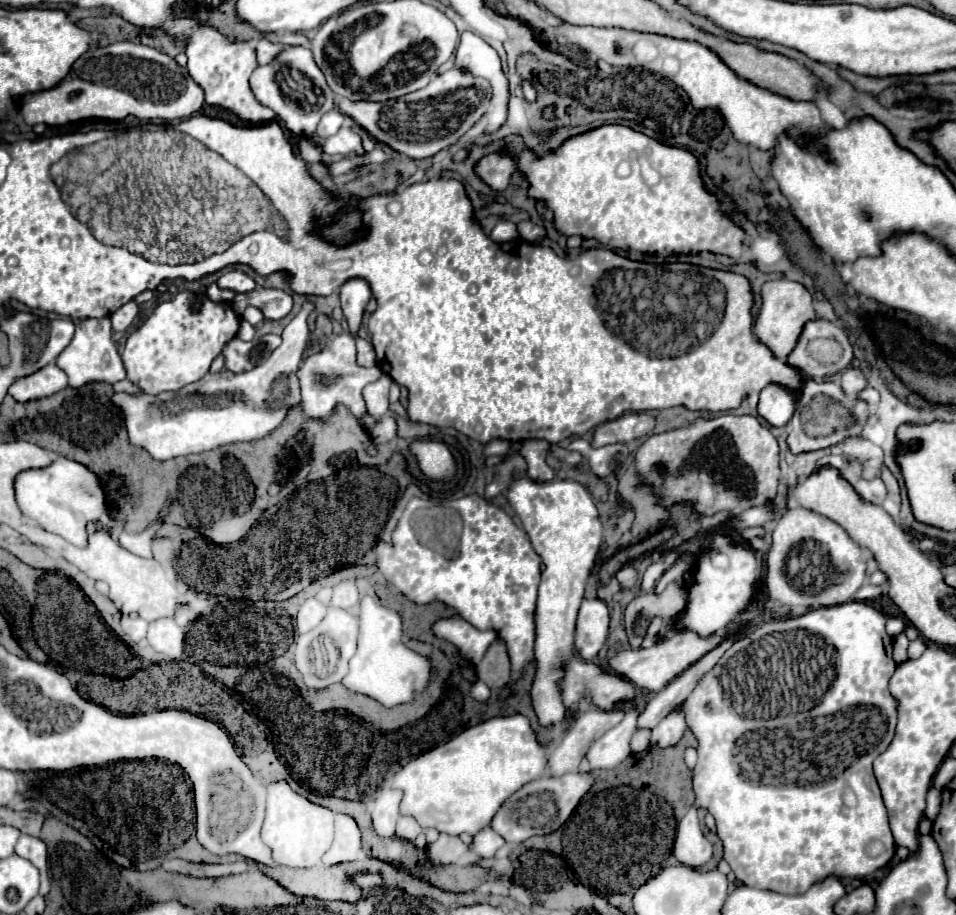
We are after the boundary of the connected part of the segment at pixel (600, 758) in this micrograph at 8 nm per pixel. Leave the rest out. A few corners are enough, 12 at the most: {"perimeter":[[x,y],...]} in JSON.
{"perimeter":[[636,708],[590,746],[590,768],[616,768],[632,754]]}

